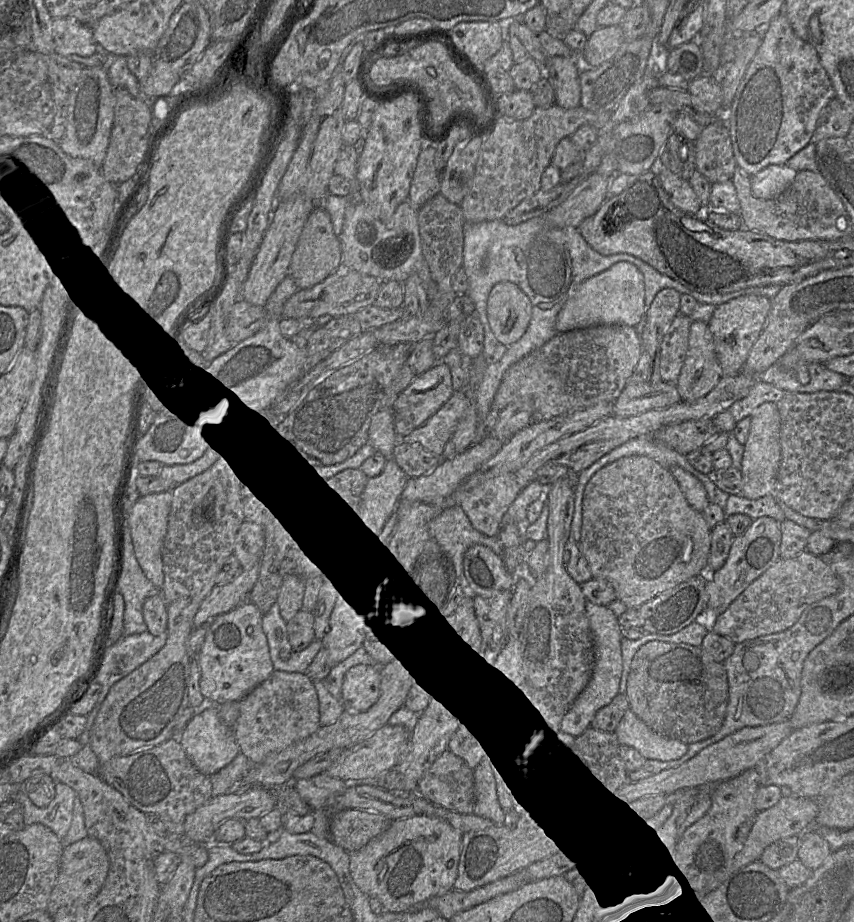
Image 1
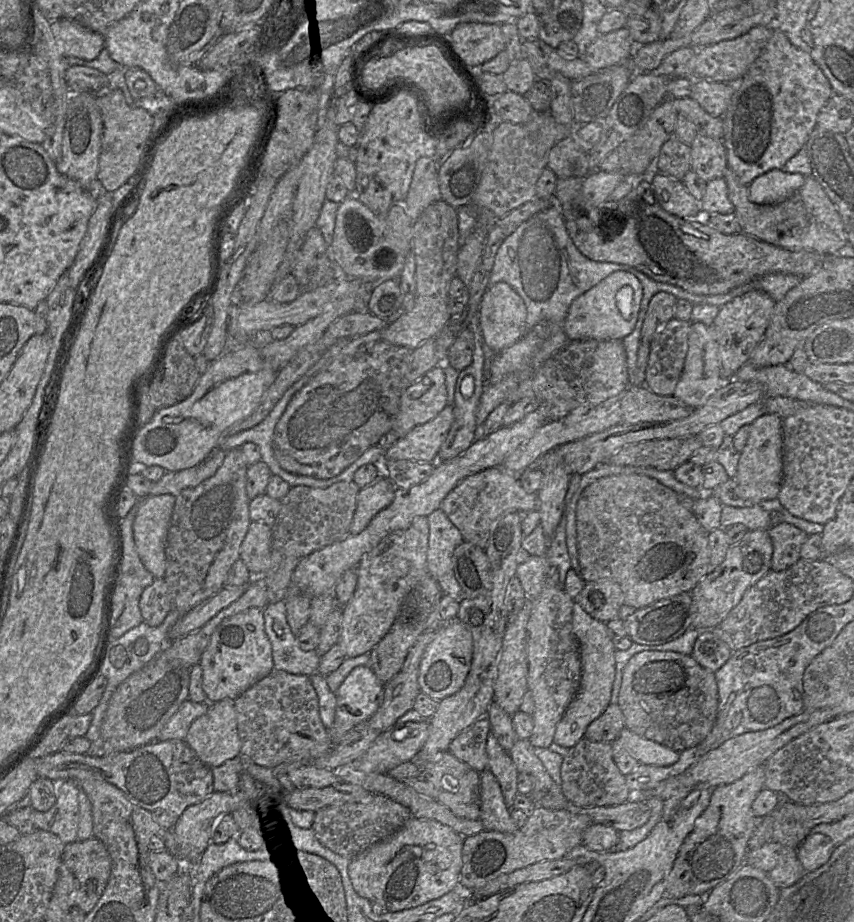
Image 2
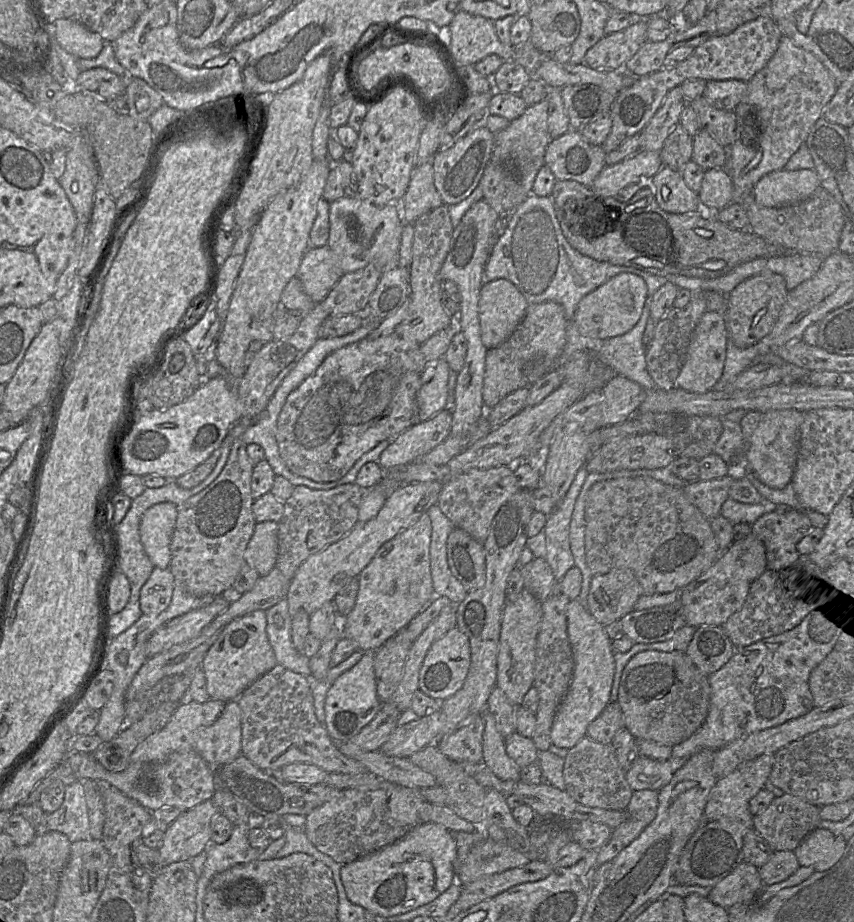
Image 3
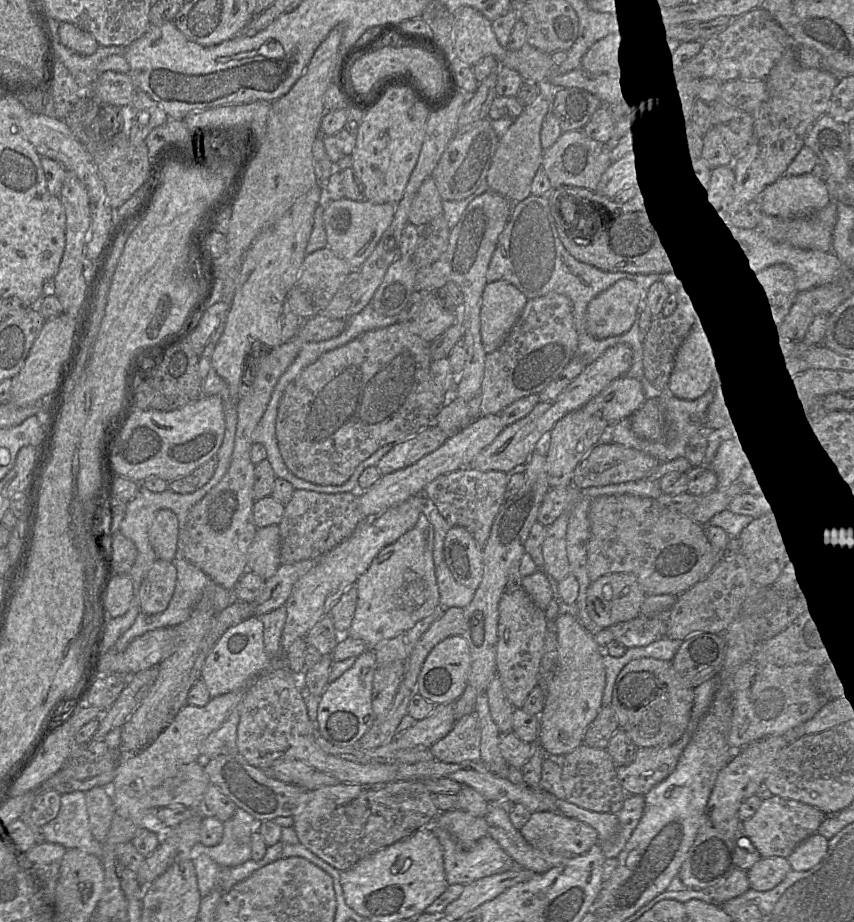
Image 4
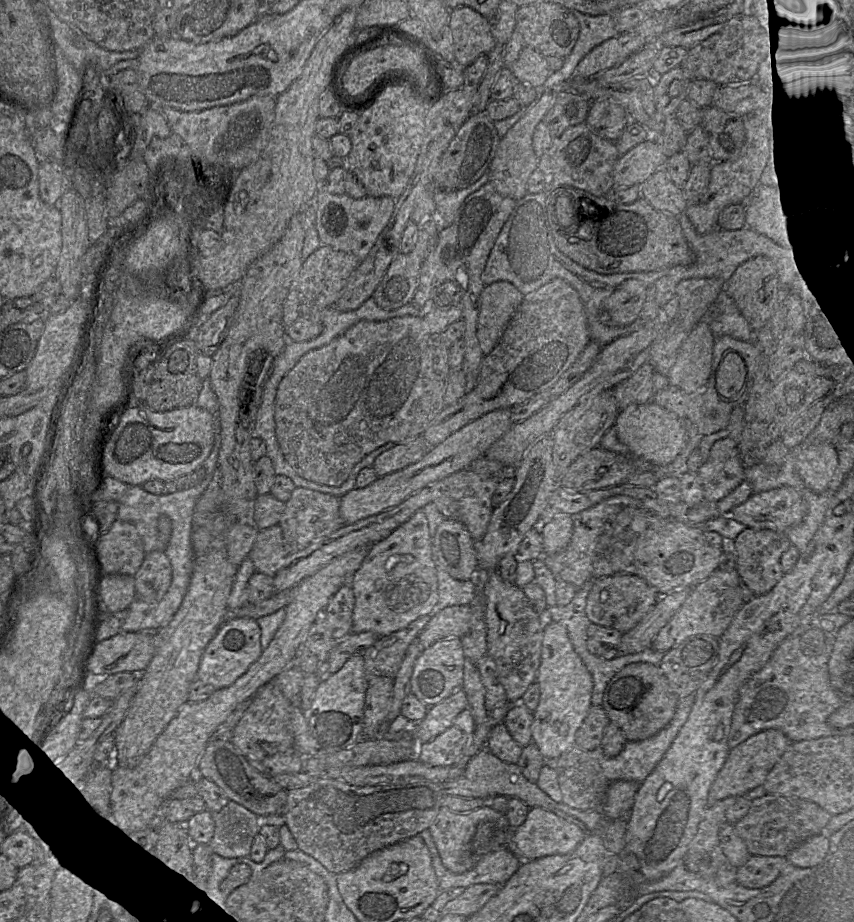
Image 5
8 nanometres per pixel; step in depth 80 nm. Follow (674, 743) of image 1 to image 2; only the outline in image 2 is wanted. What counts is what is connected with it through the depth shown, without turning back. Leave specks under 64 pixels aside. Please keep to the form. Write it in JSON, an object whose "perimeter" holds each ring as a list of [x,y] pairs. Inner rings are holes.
{"perimeter":[[[627,727],[622,729],[615,744],[619,744],[642,764],[669,766],[680,756],[680,752],[644,738]]]}

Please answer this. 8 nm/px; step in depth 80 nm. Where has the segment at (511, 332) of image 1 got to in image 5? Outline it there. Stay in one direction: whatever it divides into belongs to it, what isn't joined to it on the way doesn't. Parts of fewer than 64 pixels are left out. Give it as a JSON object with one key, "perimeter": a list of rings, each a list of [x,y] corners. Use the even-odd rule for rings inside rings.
{"perimeter":[[[507,281],[494,282],[485,286],[482,290],[476,335],[484,356],[489,354],[500,340],[523,297],[524,295],[513,284]]]}

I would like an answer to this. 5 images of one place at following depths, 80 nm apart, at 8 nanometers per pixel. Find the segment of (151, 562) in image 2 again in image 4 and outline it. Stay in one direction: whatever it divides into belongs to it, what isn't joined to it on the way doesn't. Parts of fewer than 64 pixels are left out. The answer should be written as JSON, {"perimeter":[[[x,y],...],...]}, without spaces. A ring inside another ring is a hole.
{"perimeter":[[[169,509],[157,511],[149,529],[149,540],[157,559],[173,561],[178,546],[178,519]]]}

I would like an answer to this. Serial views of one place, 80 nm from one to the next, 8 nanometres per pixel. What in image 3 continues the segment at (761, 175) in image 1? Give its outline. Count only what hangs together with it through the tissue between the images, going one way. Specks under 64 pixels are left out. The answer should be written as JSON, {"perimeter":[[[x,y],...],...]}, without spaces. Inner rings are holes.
{"perimeter":[[[813,169],[775,171],[762,177],[755,185],[752,196],[763,207],[781,207],[809,198],[819,187],[820,179]]]}

